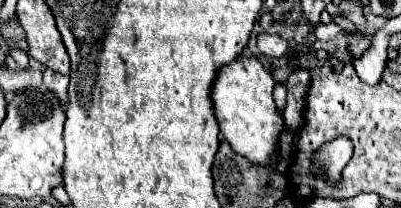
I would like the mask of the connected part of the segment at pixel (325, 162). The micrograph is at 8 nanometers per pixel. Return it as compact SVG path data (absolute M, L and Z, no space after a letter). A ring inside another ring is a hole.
M336 138L336 142L326 144L326 148L322 148L322 152L318 152L318 156L314 158L316 172L320 172L320 176L326 176L328 180L336 180L350 158L352 142L348 138Z

